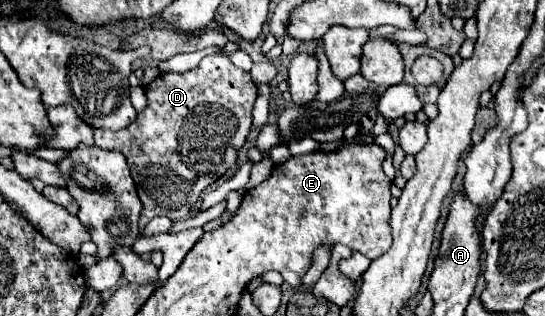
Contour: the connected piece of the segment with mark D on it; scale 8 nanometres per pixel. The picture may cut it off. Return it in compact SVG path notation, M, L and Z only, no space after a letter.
M214 53L200 61L200 65L186 73L160 73L146 85L146 107L138 111L134 123L122 131L94 129L94 141L100 149L120 151L132 171L132 179L138 189L138 197L144 203L140 217L140 229L156 215L166 215L172 221L186 219L190 209L198 201L200 193L214 183L228 167L236 163L238 151L244 145L252 127L252 105L258 97L258 89L250 79L250 73L238 69L228 55Z

